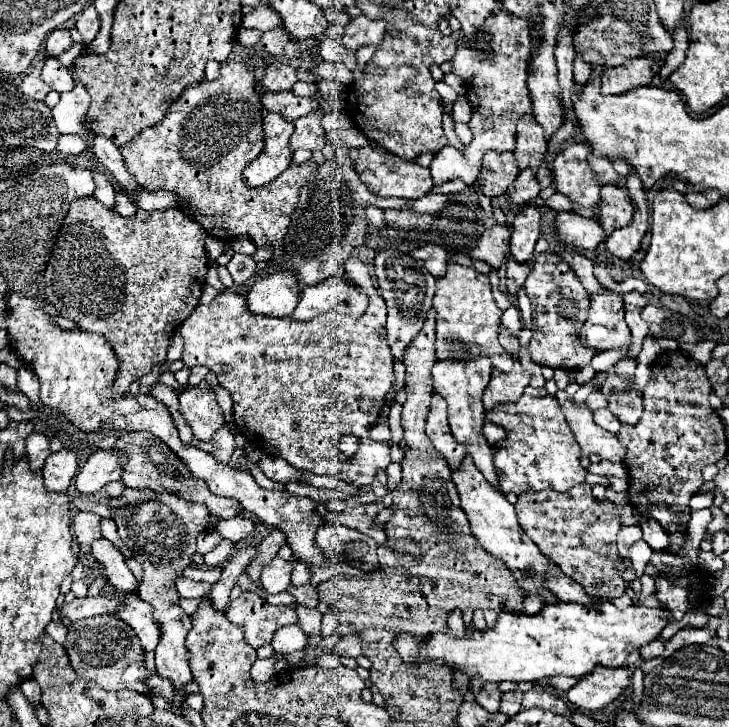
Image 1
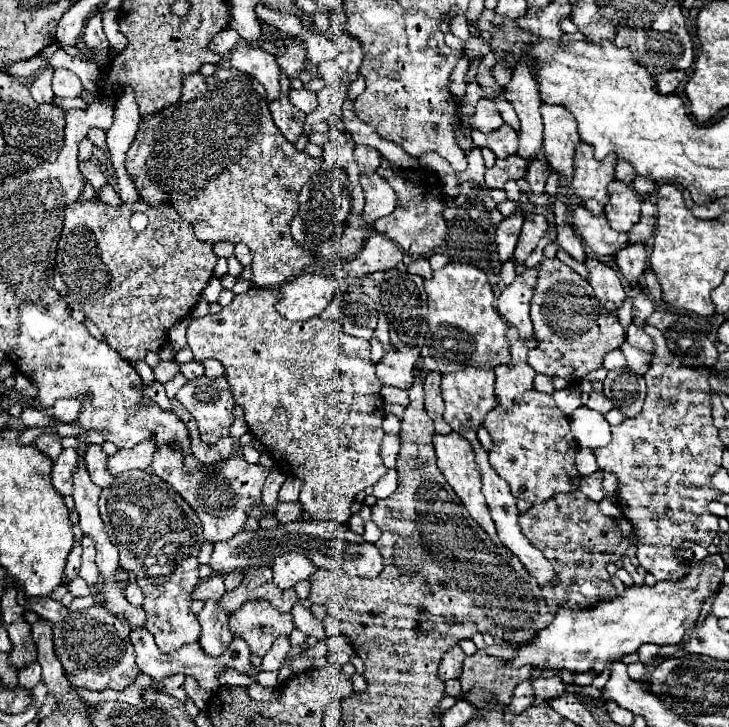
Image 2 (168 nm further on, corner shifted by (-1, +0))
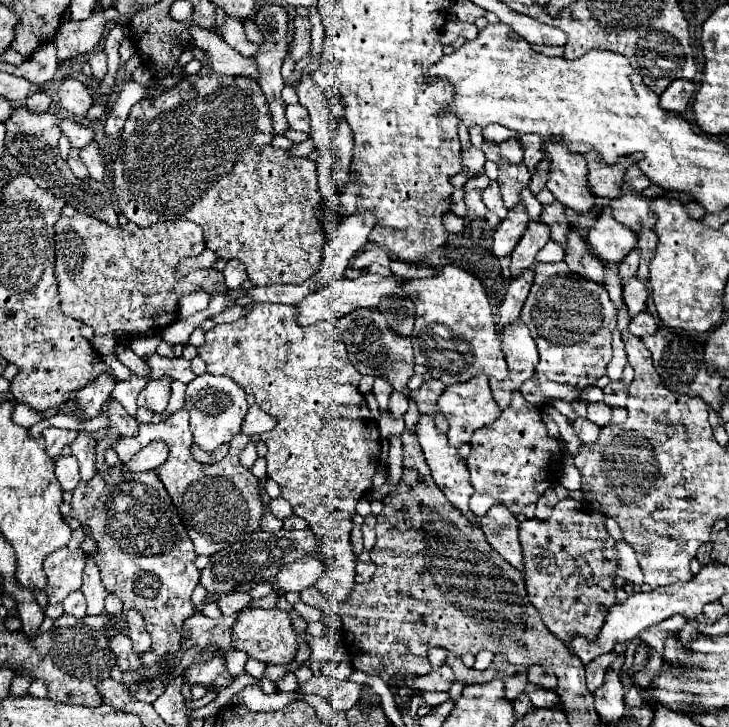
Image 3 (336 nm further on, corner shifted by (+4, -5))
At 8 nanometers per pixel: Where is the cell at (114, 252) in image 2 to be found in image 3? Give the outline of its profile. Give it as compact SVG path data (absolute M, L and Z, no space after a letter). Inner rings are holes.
M74 215L74 217L60 217L56 223L56 277L58 277L58 291L60 291L60 305L62 311L70 317L76 317L90 325L96 335L114 335L120 339L132 337L126 331L140 331L140 335L154 335L160 329L168 327L170 321L176 317L176 305L178 299L196 293L196 291L206 291L208 295L226 295L228 287L224 283L222 273L214 269L200 269L190 273L184 279L178 279L174 275L178 261L184 257L194 257L200 255L204 247L204 233L202 227L178 219L178 221L166 221L166 223L156 223L152 227L136 227L134 223L128 223L126 227L108 227L106 223L100 223L98 219L90 215Z

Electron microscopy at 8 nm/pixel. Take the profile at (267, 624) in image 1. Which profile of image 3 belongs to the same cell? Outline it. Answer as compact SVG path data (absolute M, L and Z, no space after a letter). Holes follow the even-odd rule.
M246 609L236 617L236 623L232 627L236 649L248 653L248 657L258 659L262 663L276 663L276 665L288 665L294 661L298 651L298 637L292 631L292 619L290 613L280 609Z

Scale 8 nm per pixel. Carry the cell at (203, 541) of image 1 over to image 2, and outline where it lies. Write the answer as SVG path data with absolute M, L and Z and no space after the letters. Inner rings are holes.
M291 522L291 524L279 524L275 530L255 530L255 532L239 532L227 542L215 542L213 554L211 554L211 568L217 574L229 574L235 570L247 570L253 566L271 566L273 558L277 554L285 554L295 550L307 556L317 568L339 568L347 572L349 576L361 576L361 578L373 578L383 570L381 554L375 548L375 544L365 542L361 536L353 534L347 526L339 526L337 522Z

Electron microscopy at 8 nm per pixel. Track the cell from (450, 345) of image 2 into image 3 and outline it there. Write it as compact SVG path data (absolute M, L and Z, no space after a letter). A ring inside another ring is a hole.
M446 265L440 275L428 279L412 279L412 291L420 295L414 299L414 359L416 365L424 365L432 379L440 379L446 385L464 383L474 375L484 373L494 379L508 379L504 353L500 349L500 331L492 317L492 309L482 283L468 271Z

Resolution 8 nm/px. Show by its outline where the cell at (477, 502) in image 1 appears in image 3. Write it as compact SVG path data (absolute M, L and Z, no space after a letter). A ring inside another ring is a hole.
M420 415L418 423L416 423L416 435L418 435L418 441L420 441L420 447L422 447L422 453L426 457L426 463L430 467L430 473L432 473L432 479L434 483L438 485L438 489L446 495L446 499L456 505L474 525L478 525L478 517L472 515L472 511L468 509L468 499L472 495L472 485L470 485L470 475L468 475L468 467L466 467L466 461L458 455L458 451L448 445L448 439L446 439L446 433L442 431L436 431L434 427L434 417L432 415Z

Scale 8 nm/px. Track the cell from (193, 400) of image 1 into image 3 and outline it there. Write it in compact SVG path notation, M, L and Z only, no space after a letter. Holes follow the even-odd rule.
M198 375L186 387L186 405L190 413L190 429L194 435L194 443L204 451L214 451L222 443L228 443L236 433L240 433L242 421L248 413L246 393L240 385L236 385L228 377L220 375Z

